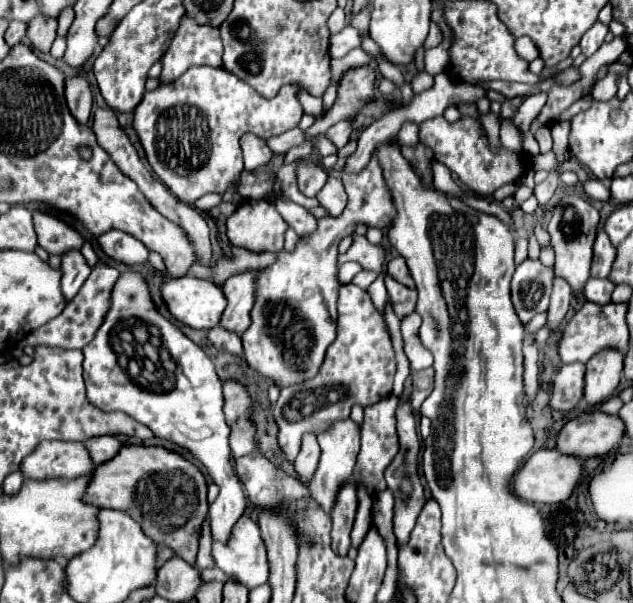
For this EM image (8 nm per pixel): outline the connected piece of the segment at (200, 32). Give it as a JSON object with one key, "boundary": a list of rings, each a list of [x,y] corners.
{"boundary":[[[181,18],[177,32],[171,38],[169,48],[161,56],[161,84],[171,84],[191,66],[213,66],[219,68],[223,56],[223,44],[219,28],[209,28],[209,24],[197,24],[195,20]]]}

